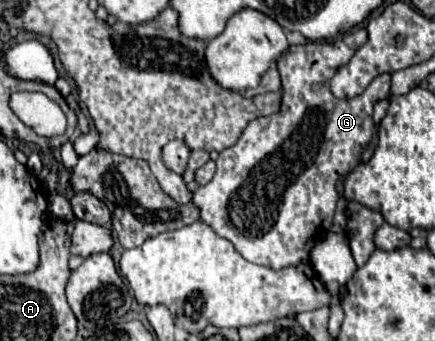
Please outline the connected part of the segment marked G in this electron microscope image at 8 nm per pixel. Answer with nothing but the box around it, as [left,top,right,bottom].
[194,27,390,269]

